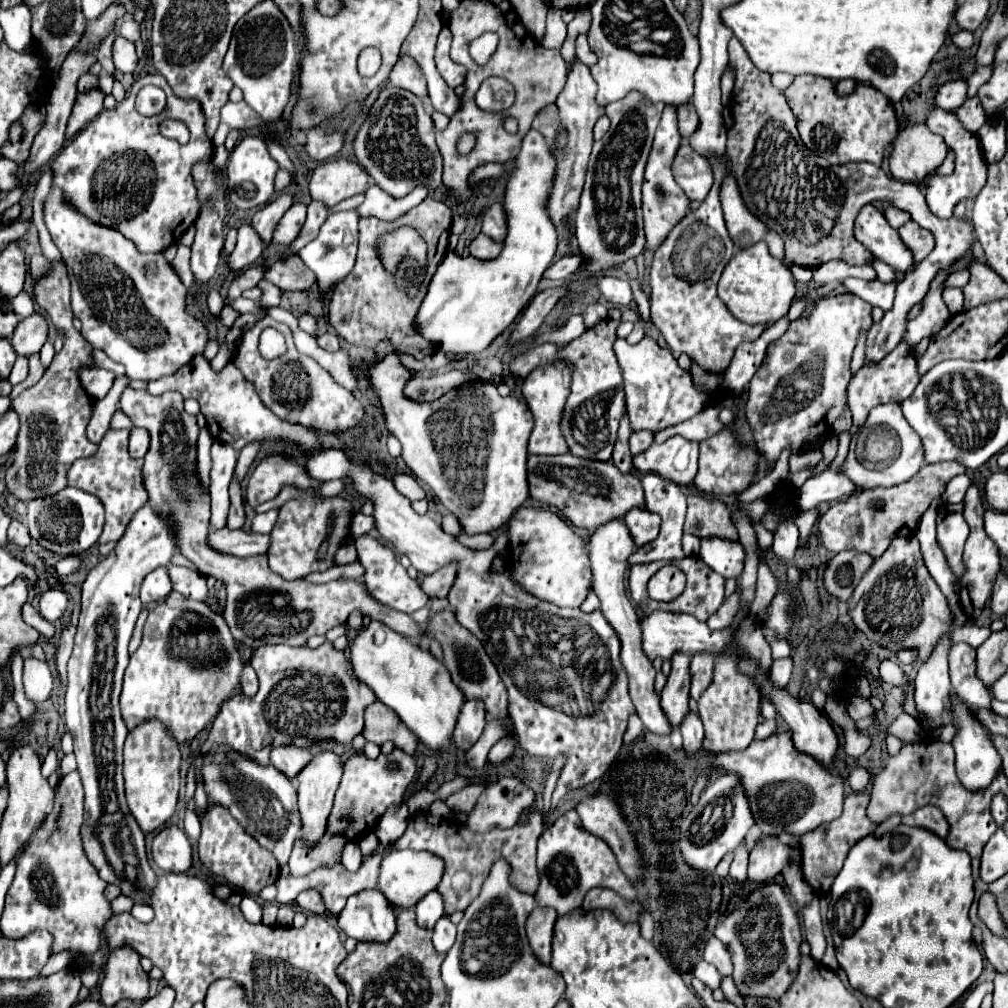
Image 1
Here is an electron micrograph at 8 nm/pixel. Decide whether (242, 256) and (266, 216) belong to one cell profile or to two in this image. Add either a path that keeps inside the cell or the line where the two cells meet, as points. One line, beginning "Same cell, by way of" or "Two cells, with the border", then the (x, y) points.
Two cells, with the border (250, 223), (252, 227), (252, 232), (256, 233), (256, 236), (260, 239), (260, 242), (264, 244), (264, 246), (266, 247)

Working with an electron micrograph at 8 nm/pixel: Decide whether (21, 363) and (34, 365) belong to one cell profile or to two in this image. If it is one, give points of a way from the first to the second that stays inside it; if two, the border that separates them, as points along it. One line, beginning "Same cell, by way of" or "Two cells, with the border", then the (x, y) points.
Two cells, with the border (13, 386), (22, 383), (28, 377), (28, 358)

